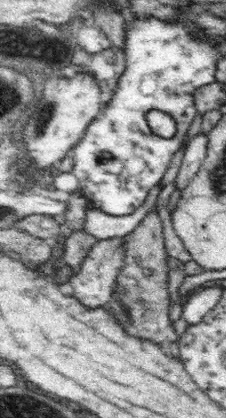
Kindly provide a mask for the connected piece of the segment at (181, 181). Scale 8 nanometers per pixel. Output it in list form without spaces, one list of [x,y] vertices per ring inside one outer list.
[[[202,131],[189,140],[185,147],[180,171],[174,181],[176,189],[186,188],[192,177],[200,170],[206,157],[207,145],[208,136]]]

